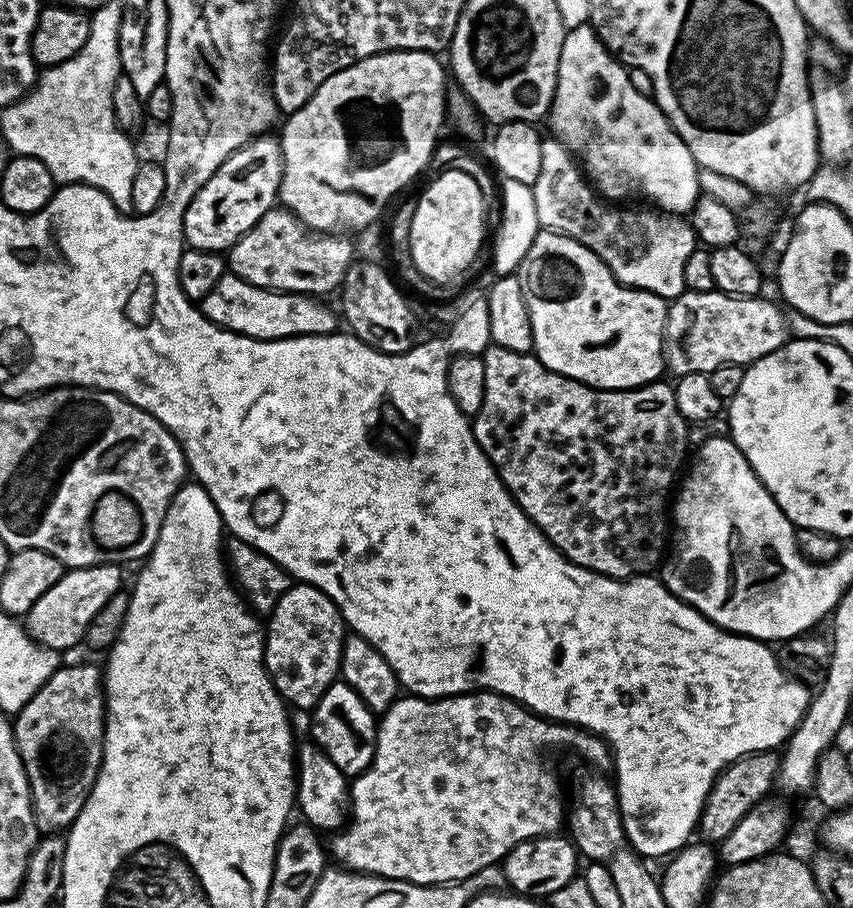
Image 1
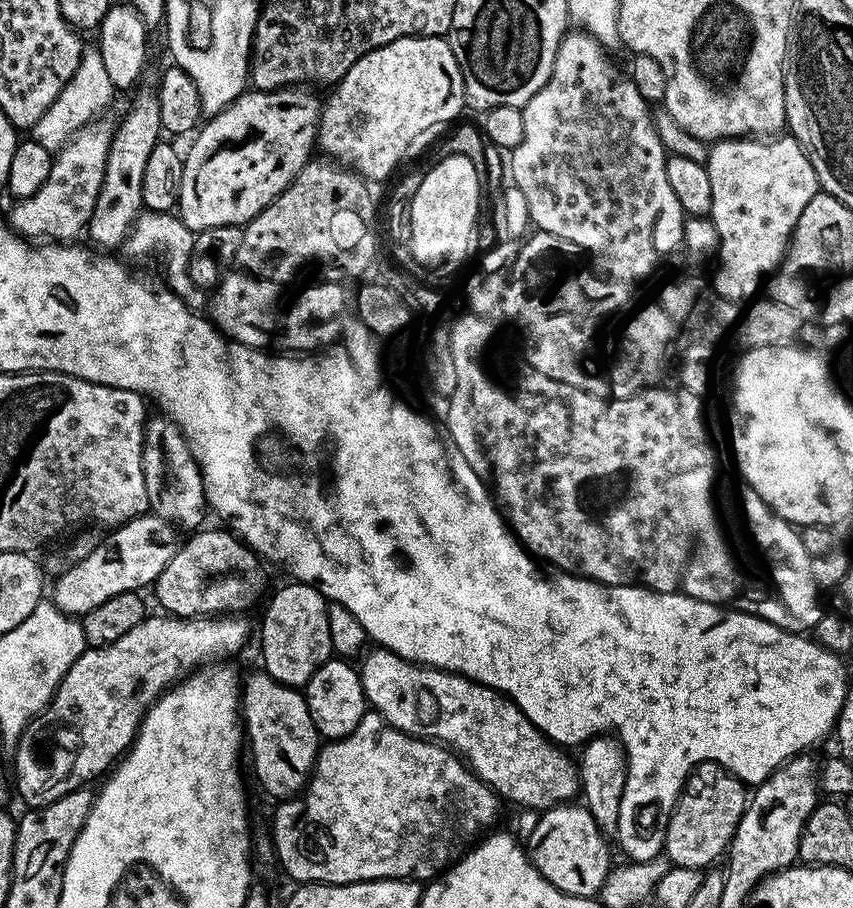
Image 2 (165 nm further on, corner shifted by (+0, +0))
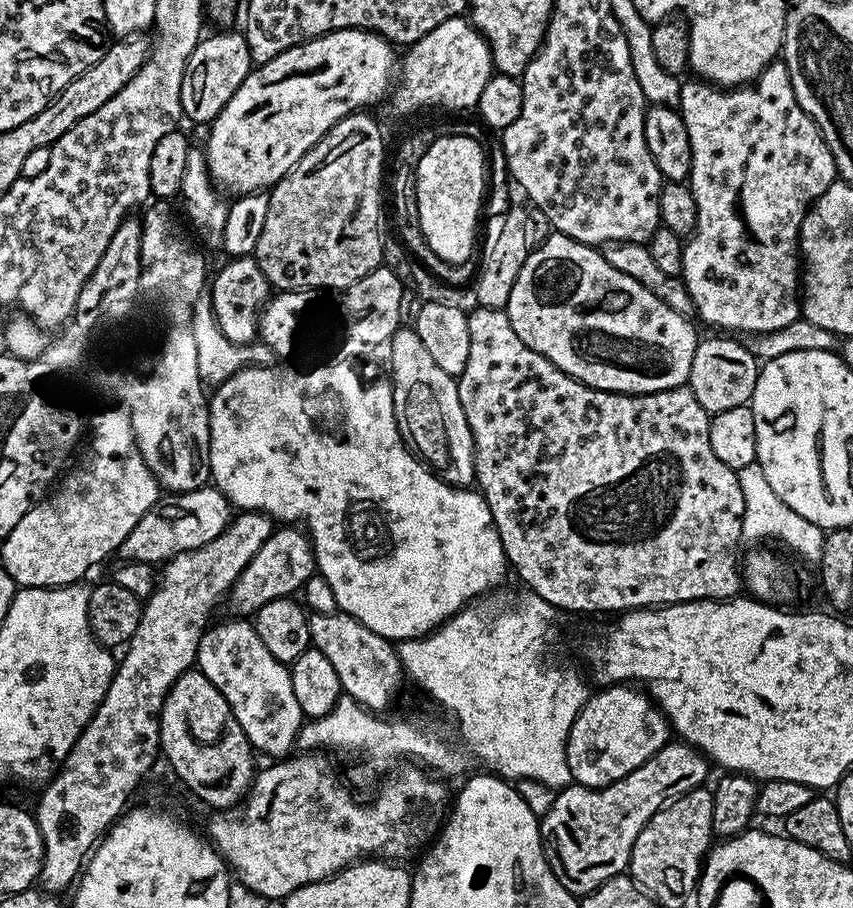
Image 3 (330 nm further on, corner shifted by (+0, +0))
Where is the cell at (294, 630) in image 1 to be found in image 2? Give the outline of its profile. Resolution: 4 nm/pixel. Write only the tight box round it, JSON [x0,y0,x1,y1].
[260,583,334,690]

